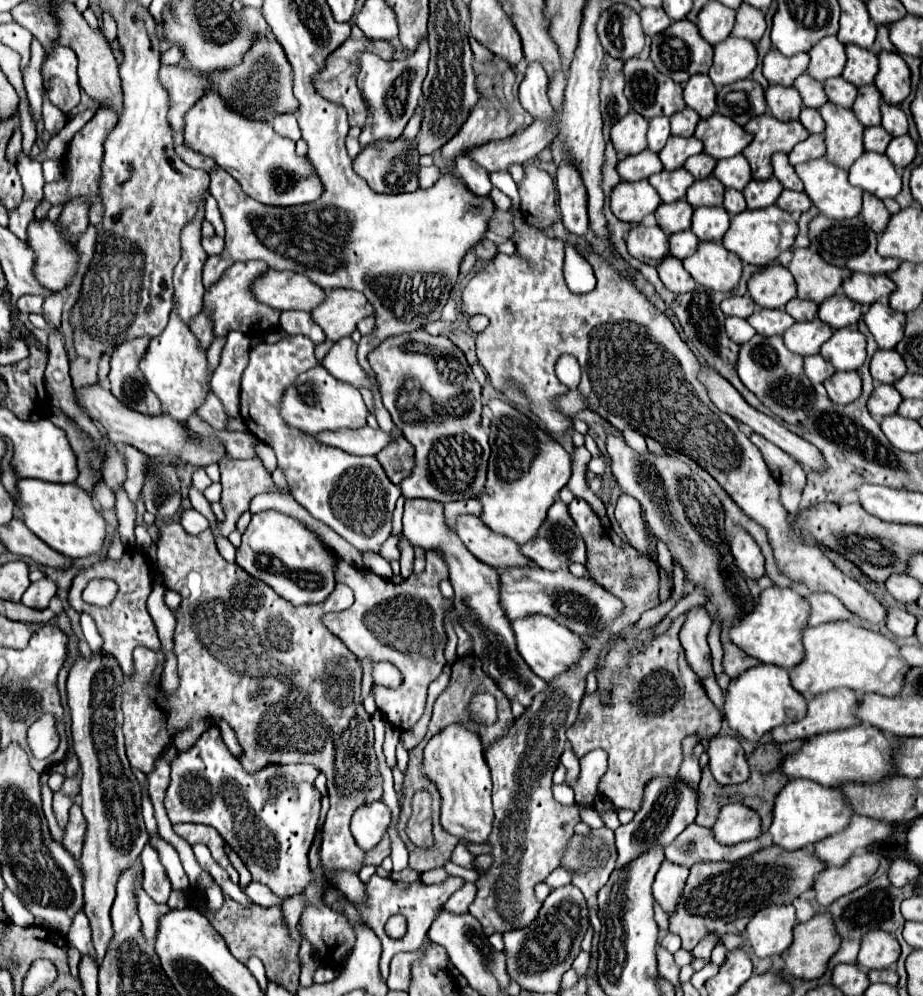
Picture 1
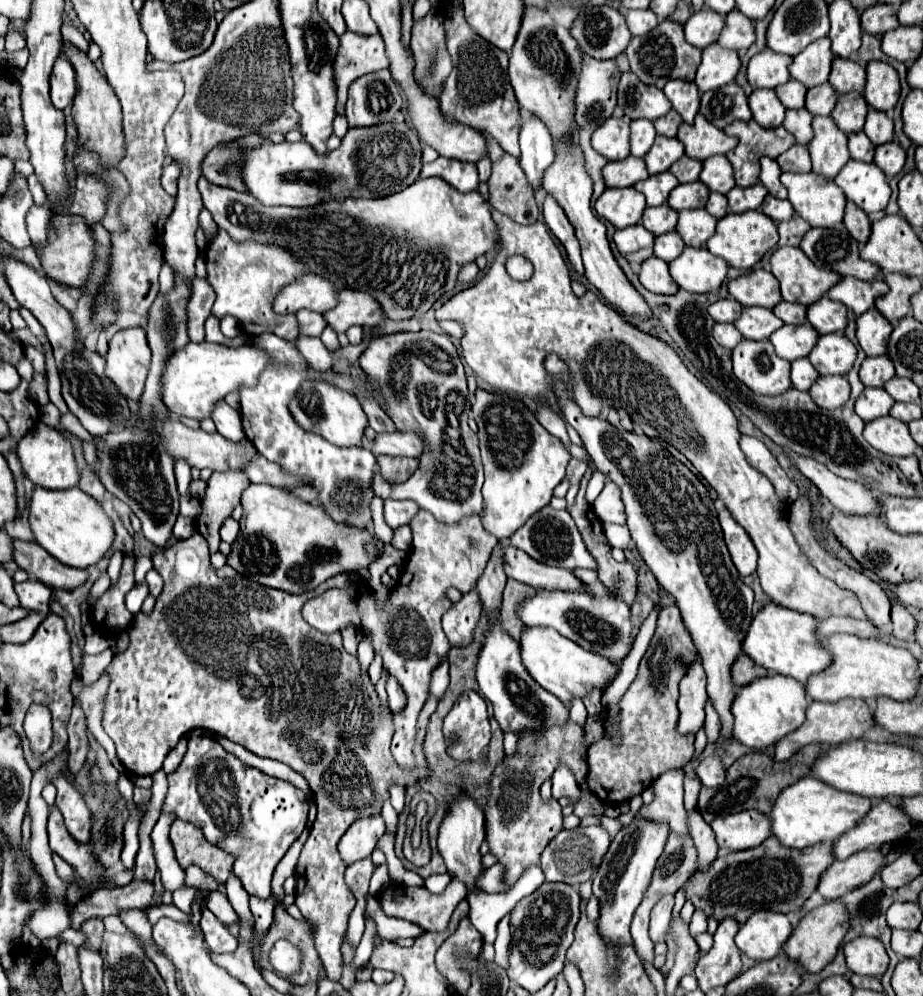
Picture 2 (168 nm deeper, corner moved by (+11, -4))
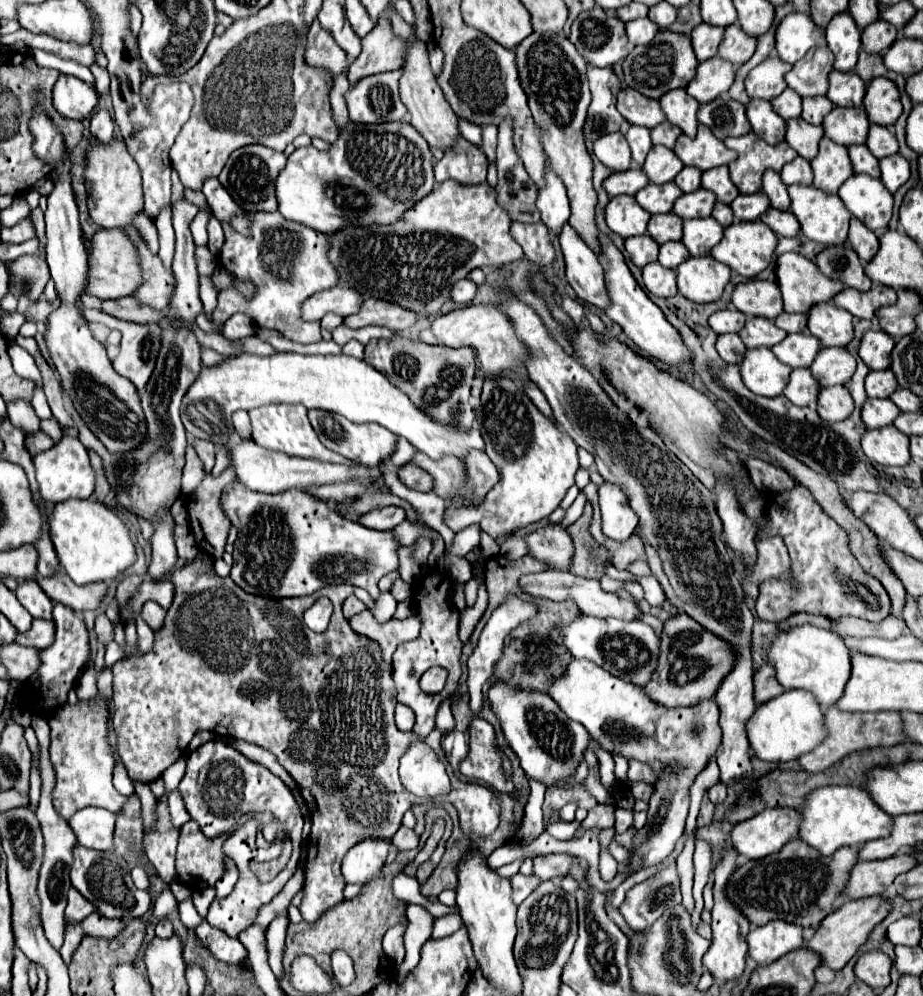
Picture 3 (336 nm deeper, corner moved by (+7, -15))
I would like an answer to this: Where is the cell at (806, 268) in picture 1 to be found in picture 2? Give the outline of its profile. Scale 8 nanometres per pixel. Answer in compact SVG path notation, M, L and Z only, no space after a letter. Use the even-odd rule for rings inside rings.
M794 246L778 248L772 254L770 264L786 302L800 302L810 306L842 280L840 274L814 266L814 262Z

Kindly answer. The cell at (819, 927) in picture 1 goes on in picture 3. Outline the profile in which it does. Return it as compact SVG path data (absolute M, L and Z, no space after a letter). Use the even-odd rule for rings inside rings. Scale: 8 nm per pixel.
M866 897L858 901L846 901L842 907L826 915L816 929L814 937L808 941L808 949L818 953L822 957L822 965L830 967L832 971L840 971L860 949L860 945L866 941L874 925L878 925L890 911L890 903L884 897Z

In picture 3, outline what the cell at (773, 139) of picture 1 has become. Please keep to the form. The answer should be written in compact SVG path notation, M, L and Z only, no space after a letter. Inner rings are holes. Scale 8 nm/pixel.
M752 131L740 137L726 137L724 143L728 149L738 153L738 159L728 167L730 179L736 183L740 193L758 193L762 189L762 173L766 169L780 171L784 163L790 163L798 155L786 141L768 145Z

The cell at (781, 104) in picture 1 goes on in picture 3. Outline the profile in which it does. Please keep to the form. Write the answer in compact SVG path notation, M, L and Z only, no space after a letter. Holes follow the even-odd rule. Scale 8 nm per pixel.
M752 99L746 107L746 115L752 125L752 131L758 137L762 137L766 143L778 145L784 141L786 121L770 107L770 101Z

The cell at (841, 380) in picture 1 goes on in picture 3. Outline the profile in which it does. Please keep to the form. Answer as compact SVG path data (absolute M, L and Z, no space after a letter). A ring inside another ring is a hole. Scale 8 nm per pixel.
M834 385L828 389L820 389L818 395L818 415L824 421L842 421L854 409L854 401L846 387Z

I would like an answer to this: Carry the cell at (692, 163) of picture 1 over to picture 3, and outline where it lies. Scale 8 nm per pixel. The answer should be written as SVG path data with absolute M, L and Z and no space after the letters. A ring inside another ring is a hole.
M684 167L684 169L676 175L674 183L676 183L684 193L690 193L690 191L700 189L700 175L702 175L702 171L698 171L698 167Z

